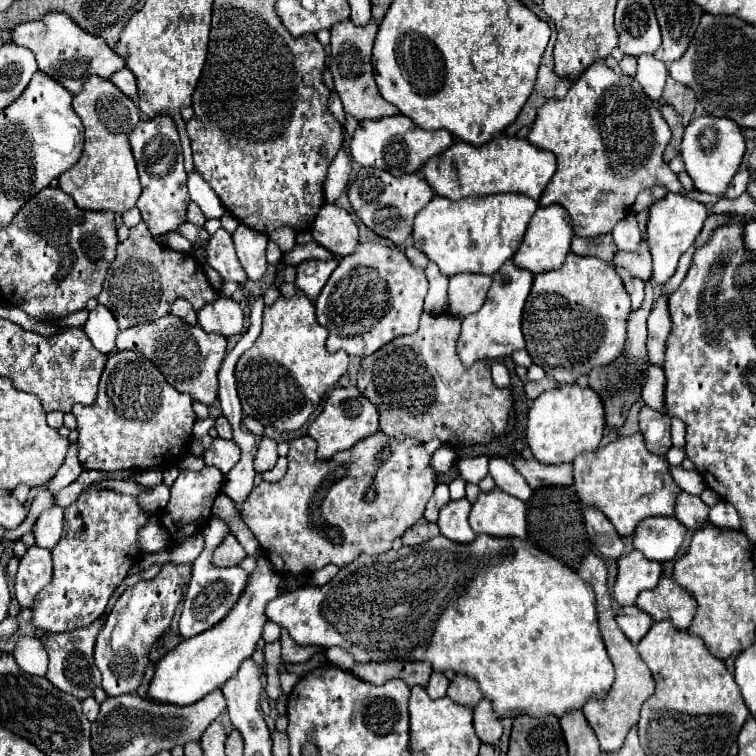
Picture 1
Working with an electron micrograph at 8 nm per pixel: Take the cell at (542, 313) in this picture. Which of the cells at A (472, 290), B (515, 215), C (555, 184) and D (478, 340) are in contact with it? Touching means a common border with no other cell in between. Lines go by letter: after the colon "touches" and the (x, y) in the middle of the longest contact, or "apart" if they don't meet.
A: apart
B: apart
C: touches (591, 255)
D: touches (523, 310)

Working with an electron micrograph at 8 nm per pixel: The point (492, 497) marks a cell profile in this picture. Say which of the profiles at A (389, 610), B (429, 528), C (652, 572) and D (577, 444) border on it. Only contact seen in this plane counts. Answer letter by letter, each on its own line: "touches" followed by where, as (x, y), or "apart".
A: touches (502, 537)
B: apart
C: apart
D: apart

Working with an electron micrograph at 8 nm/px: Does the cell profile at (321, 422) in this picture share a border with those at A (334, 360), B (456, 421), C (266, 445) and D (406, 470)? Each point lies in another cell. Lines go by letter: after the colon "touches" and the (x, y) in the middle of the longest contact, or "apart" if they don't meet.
A: touches (327, 392)
B: touches (371, 403)
C: apart
D: touches (338, 451)

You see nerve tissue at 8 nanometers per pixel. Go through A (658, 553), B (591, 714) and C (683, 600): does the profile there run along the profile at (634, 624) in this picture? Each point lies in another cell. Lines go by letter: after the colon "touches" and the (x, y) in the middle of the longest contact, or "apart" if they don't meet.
A: apart
B: touches (623, 632)
C: touches (644, 611)

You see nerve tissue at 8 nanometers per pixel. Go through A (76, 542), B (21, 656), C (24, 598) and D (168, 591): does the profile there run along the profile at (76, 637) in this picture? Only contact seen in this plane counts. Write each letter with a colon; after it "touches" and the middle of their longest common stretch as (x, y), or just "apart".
A: touches (77, 627)
B: touches (47, 656)
C: apart
D: touches (93, 650)

